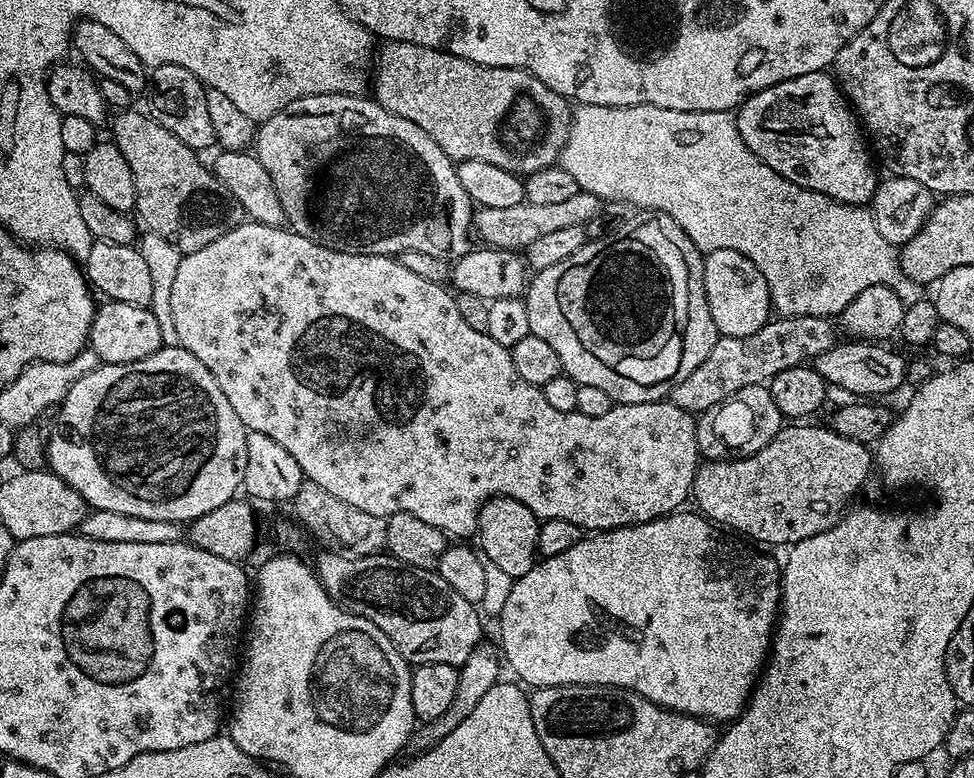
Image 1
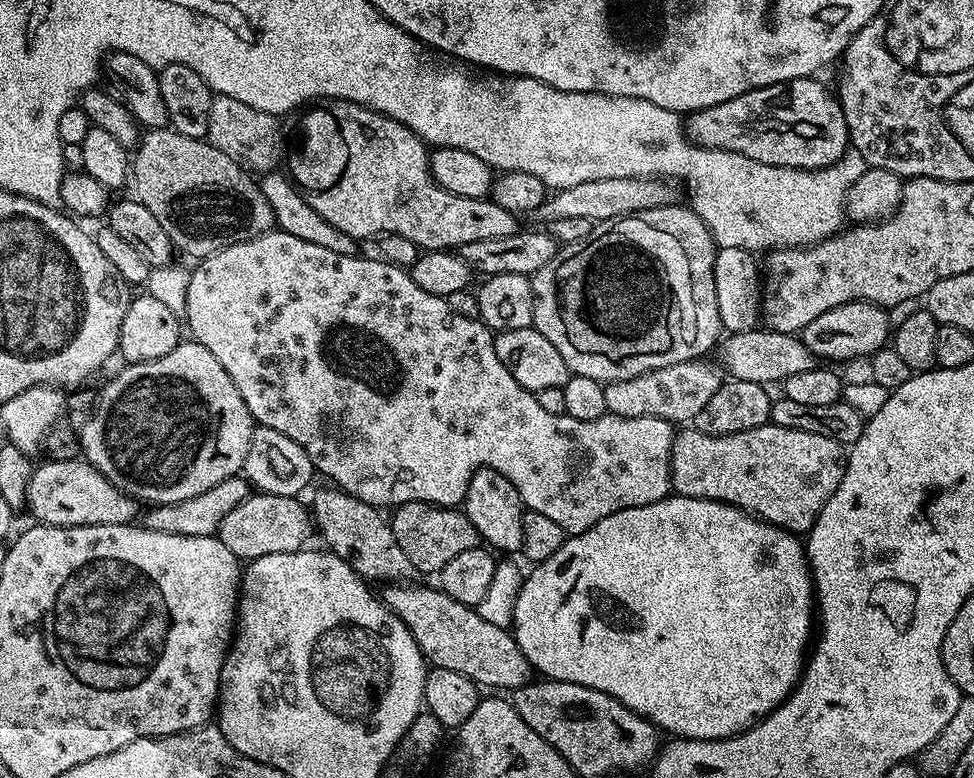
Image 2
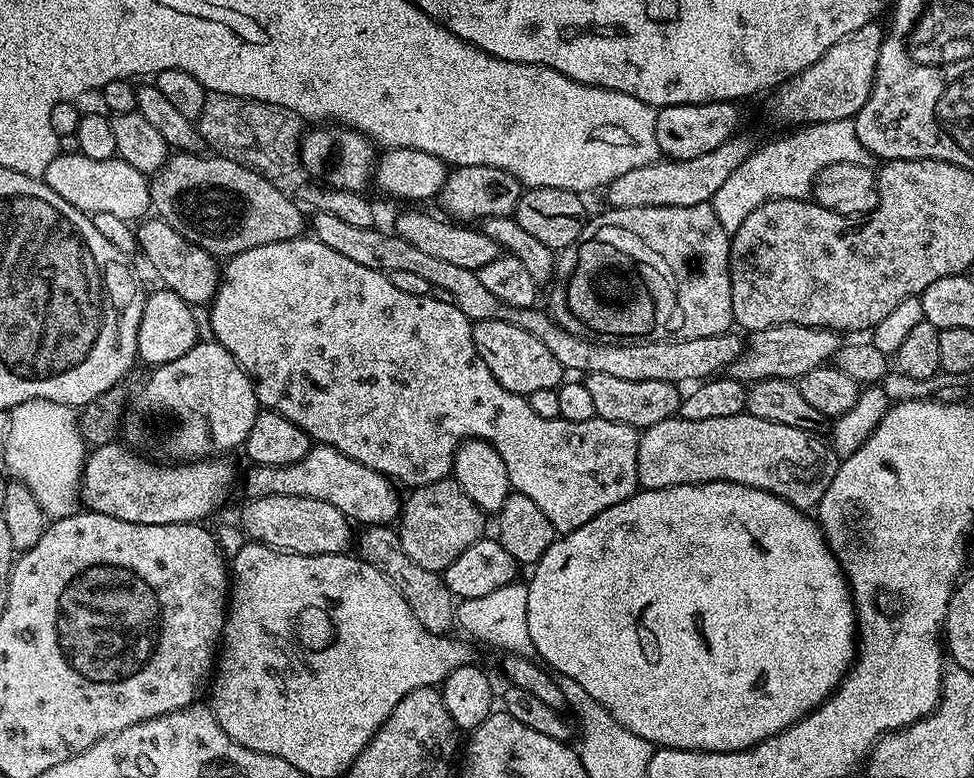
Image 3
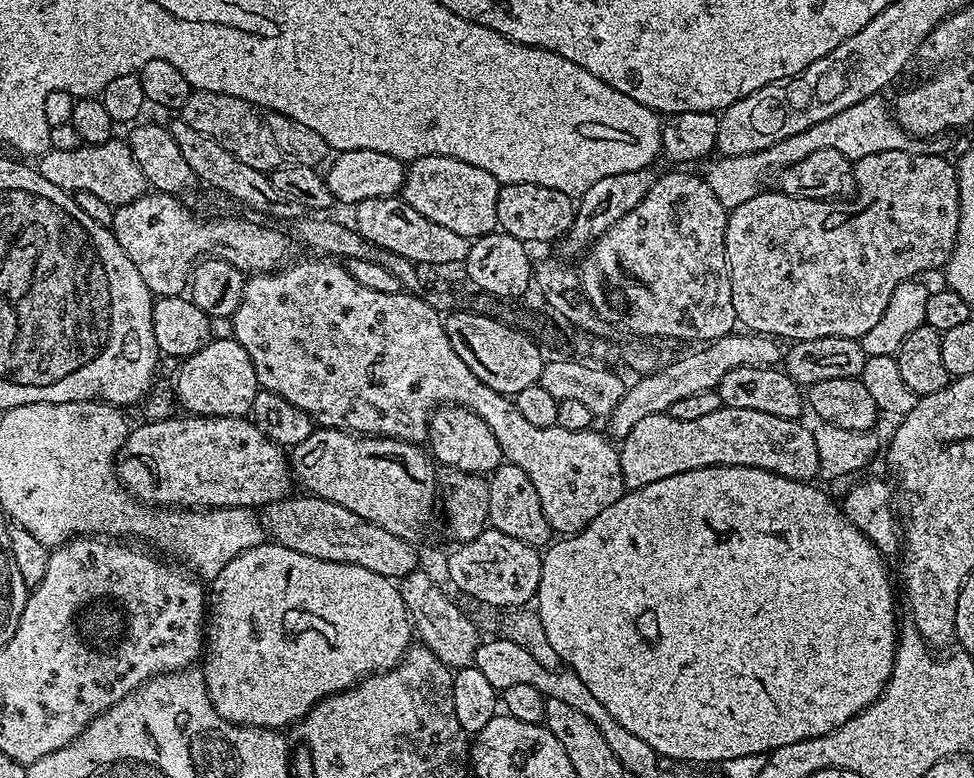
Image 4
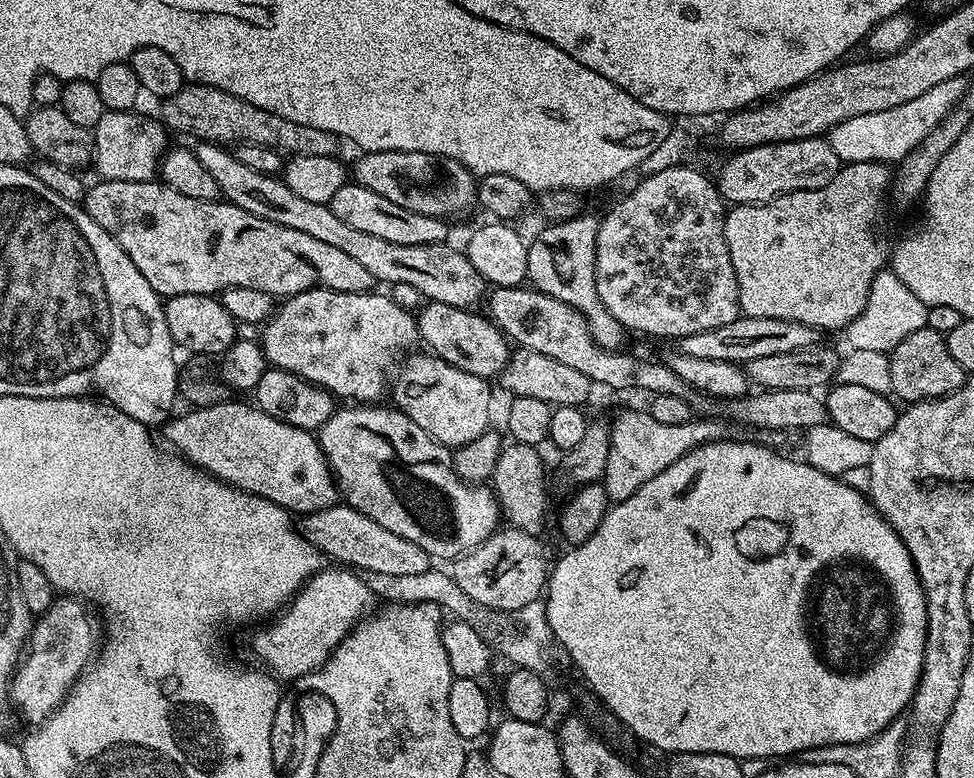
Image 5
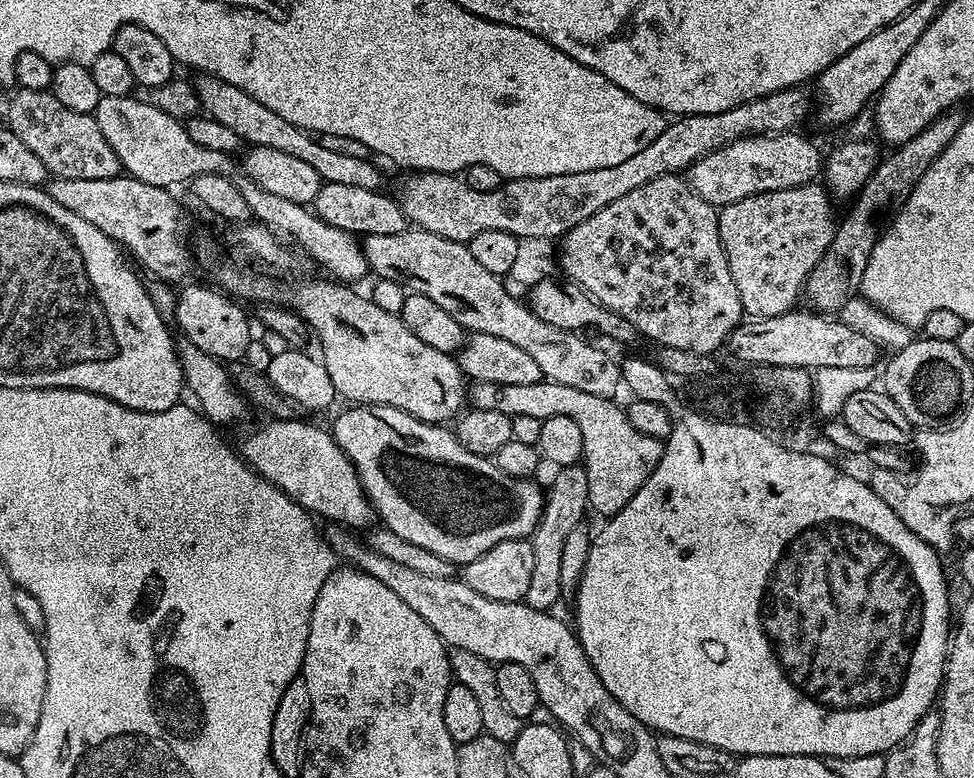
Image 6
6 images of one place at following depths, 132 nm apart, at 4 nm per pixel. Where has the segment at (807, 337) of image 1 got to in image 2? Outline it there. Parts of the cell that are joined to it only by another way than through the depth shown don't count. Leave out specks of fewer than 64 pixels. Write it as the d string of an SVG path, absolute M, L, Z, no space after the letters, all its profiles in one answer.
M704 358L687 360L678 362L674 366L638 374L638 378L615 380L613 384L605 384L604 393L609 413L622 418L646 418L647 416L662 418L673 426L684 426L695 421L702 406L706 406L706 402L714 398L722 383L721 369L715 363L712 365L707 364L708 362Z

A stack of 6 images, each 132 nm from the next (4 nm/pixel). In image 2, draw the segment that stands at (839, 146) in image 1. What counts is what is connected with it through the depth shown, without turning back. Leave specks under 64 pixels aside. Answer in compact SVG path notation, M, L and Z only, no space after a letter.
M811 76L750 90L738 98L730 98L730 102L687 113L683 125L689 140L693 144L699 144L701 148L721 148L727 152L742 154L746 158L754 158L754 162L766 162L766 166L828 170L850 147L846 118L842 114L837 93L833 89L831 92L820 78Z

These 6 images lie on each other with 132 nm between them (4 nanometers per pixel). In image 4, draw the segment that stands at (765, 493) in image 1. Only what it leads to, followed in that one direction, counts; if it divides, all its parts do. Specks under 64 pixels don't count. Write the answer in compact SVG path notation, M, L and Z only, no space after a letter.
M721 406L714 414L705 414L702 418L694 418L691 422L682 422L682 418L674 418L659 412L650 418L642 418L624 440L619 441L620 461L622 462L622 478L625 489L650 486L650 482L662 482L662 478L670 478L670 474L682 474L686 470L698 470L710 466L750 466L758 470L770 470L774 474L782 474L791 480L817 479L818 445L814 442L814 434L809 425L800 420L790 418L774 418L774 414L761 414L758 410L738 410Z

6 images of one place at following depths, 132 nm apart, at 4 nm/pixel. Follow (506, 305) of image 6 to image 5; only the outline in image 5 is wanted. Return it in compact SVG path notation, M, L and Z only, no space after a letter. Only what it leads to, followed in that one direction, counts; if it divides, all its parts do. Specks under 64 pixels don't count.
M200 142L195 145L194 151L198 162L202 162L202 166L206 166L208 173L213 176L214 182L218 182L220 195L227 203L238 206L263 220L278 222L278 226L290 226L290 230L302 230L302 234L310 234L314 238L319 238L321 242L343 250L347 255L353 256L366 270L370 270L370 274L377 281L385 280L385 285L388 286L398 282L407 282L408 285L414 286L421 292L425 301L446 302L446 306L458 306L469 310L475 309L476 303L479 300L481 303L485 299L486 285L482 274L478 274L478 270L474 270L474 266L470 266L467 255L461 249L459 252L458 249L451 248L451 243L398 246L394 242L385 242L374 234L365 234L363 230L354 230L354 226L346 226L346 222L342 222L342 218L338 218L338 214L334 214L331 206L310 202L306 198L298 198L298 194L294 194L294 190L290 190L290 186L284 183L283 179L276 176L263 176L261 172L255 172L250 166L242 163L227 147Z

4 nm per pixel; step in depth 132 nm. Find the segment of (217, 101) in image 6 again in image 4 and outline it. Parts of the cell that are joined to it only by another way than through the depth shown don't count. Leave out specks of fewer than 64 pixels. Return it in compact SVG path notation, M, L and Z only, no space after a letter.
M423 156L407 165L402 199L410 206L414 206L414 210L418 210L418 214L430 218L430 222L438 222L438 226L446 226L450 230L454 230L454 234L462 234L466 239L473 241L477 236L485 236L497 231L496 219L498 218L500 186L494 178L494 174L490 174L478 166L470 166L470 162L462 162L458 158L449 156Z

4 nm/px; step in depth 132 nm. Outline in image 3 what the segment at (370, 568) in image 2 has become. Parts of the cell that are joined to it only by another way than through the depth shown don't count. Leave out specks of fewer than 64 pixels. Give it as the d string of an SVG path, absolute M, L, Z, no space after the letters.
M374 524L363 529L364 532L358 536L358 555L370 566L374 566L392 583L406 598L406 602L414 610L414 618L426 626L436 636L451 633L456 624L456 604L452 591L444 584L441 573L422 570L406 550L400 545L400 533L395 527L387 524Z

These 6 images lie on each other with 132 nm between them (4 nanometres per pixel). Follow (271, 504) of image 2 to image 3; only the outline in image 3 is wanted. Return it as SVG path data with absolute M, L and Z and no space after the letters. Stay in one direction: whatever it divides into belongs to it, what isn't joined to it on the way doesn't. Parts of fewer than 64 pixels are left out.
M263 496L257 500L249 499L247 503L240 512L238 524L249 541L264 544L279 552L293 552L303 556L338 556L347 553L351 544L353 547L353 525L342 514L342 510L338 510L338 506L330 506L330 502L318 502L318 498L301 496Z

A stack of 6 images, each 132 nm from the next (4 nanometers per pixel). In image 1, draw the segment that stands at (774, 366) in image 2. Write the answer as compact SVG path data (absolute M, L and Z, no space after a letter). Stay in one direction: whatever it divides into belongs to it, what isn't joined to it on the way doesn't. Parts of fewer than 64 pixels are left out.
M850 338L846 340L846 344L844 342L837 342L833 348L830 350L825 350L824 353L818 354L816 356L816 359L814 361L814 367L818 374L822 374L822 378L824 381L828 383L831 387L834 388L841 388L842 390L850 390L850 394L854 394L858 398L884 398L884 395L887 394L887 392L892 392L895 390L896 387L899 386L899 384L903 385L905 383L904 375L906 374L906 360L905 357L900 357L898 353L895 352L894 349L888 348L892 346L885 346L883 343L880 342L869 342L866 340L858 340L855 338Z

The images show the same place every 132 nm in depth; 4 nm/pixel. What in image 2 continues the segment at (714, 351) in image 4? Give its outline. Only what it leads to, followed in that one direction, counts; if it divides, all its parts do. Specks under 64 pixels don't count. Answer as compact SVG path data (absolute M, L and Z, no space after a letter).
M865 300L846 302L842 306L834 306L834 310L826 310L826 314L818 314L814 322L804 327L802 339L806 350L810 350L824 362L852 360L855 356L867 358L889 343L889 313L880 305Z

